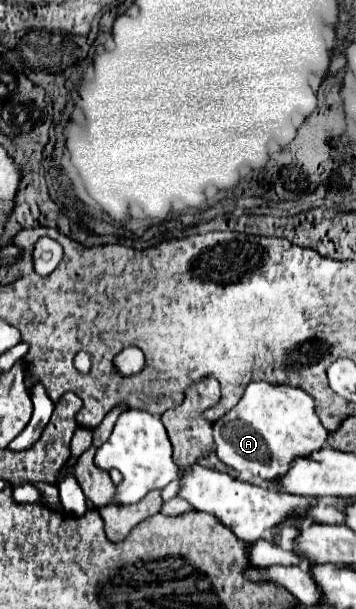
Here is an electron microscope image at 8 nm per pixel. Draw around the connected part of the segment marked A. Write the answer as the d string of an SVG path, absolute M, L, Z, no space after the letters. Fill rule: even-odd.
M250 382L240 402L214 422L216 456L238 472L252 470L264 482L282 476L292 458L324 448L326 434L328 430L324 430L314 412L312 396L294 386L274 386L268 382Z

